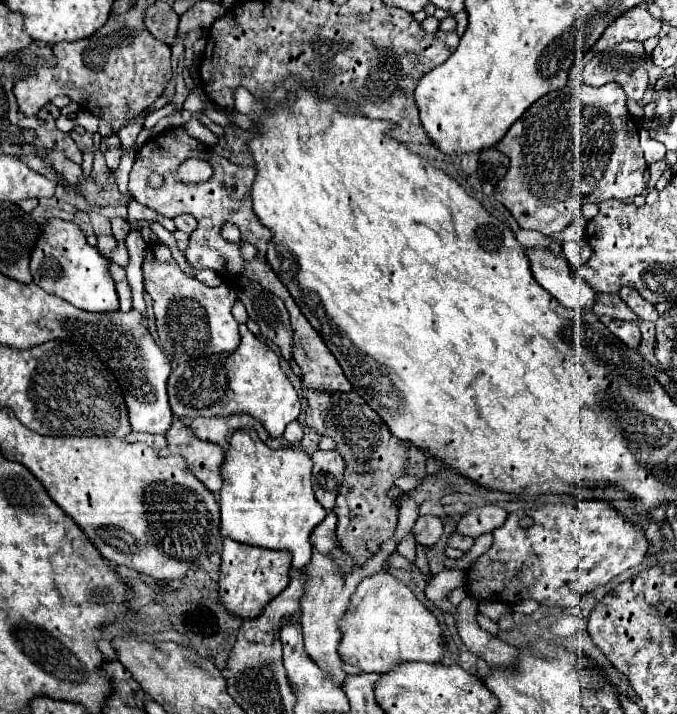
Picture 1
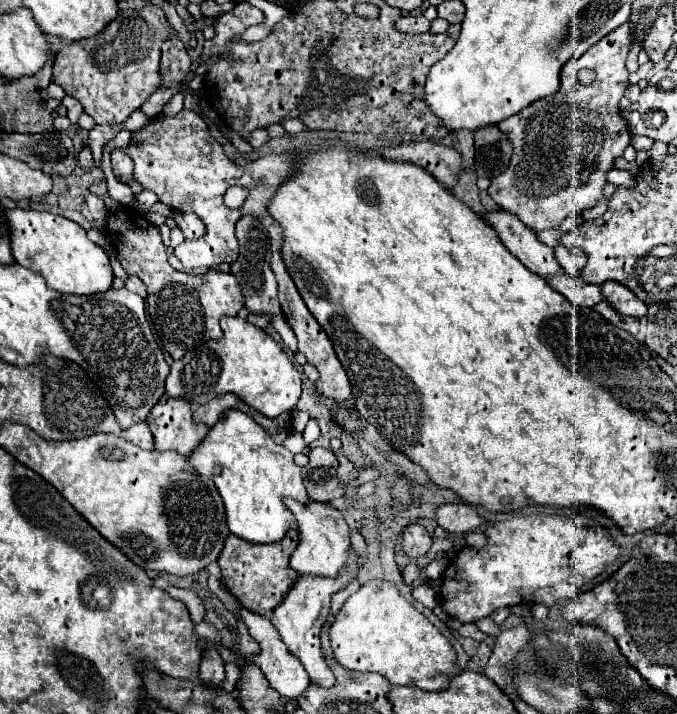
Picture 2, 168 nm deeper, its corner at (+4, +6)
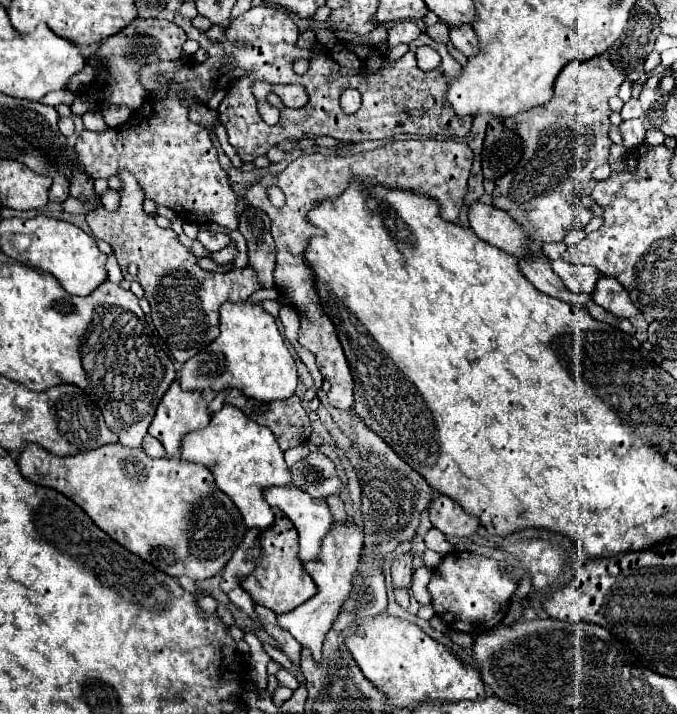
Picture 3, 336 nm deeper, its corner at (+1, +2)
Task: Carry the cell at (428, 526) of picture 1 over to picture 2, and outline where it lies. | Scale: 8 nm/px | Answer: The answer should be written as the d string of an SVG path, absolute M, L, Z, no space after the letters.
M410 524L404 530L402 546L404 546L404 552L408 558L418 558L430 550L432 536L428 534L428 530L422 524Z

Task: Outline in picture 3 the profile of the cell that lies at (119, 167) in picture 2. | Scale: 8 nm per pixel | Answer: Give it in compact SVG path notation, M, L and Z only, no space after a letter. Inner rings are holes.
M121 172L123 180L121 206L117 212L93 210L87 214L87 224L93 230L95 238L105 240L117 258L117 264L123 270L125 280L135 280L143 286L145 298L151 304L151 320L159 336L169 346L177 362L193 358L201 348L209 346L219 336L219 306L223 302L243 302L255 290L259 290L259 280L251 266L235 268L227 274L207 272L199 266L197 258L183 246L177 234L171 228L159 228L155 218L143 210L143 190L139 188L133 174ZM135 262L139 274L131 276L127 266Z

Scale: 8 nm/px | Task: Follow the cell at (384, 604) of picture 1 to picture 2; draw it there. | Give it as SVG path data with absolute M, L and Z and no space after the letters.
M370 580L344 602L330 626L330 644L342 666L358 672L378 672L398 686L442 690L452 674L460 672L448 638L388 580Z

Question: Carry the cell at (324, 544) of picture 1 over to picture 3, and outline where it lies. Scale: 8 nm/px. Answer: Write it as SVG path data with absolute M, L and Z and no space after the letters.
M277 486L277 488L267 488L263 490L263 498L269 502L269 506L277 506L285 512L285 516L295 524L297 532L299 532L299 558L303 562L315 560L317 552L321 548L321 540L325 538L325 534L329 532L329 528L333 526L333 516L329 512L329 506L325 500L315 500L313 496L309 496L307 492L299 490L297 486Z

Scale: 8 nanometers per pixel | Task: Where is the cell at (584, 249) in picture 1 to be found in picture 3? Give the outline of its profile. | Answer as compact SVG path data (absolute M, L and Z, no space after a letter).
M561 258L553 260L553 272L565 282L565 286L575 294L591 294L595 288L595 282L599 278L599 272L593 266L575 266L567 264Z

